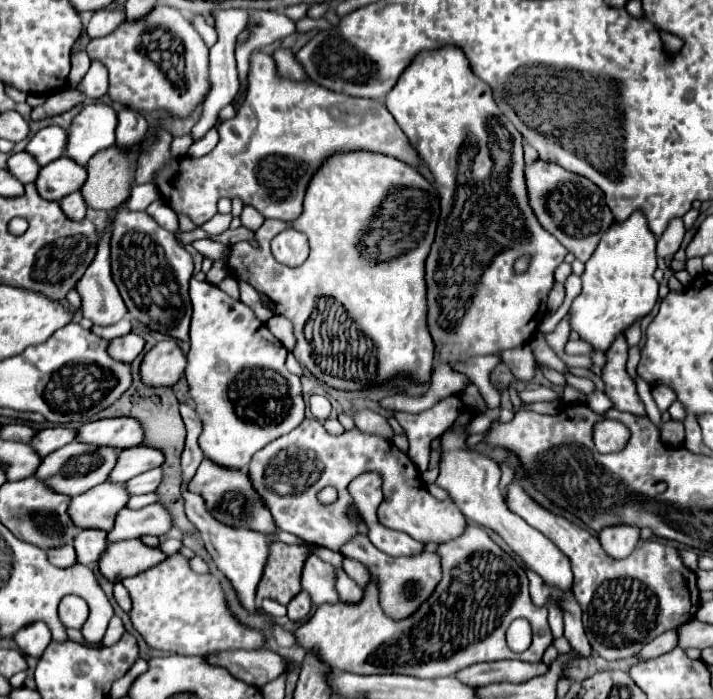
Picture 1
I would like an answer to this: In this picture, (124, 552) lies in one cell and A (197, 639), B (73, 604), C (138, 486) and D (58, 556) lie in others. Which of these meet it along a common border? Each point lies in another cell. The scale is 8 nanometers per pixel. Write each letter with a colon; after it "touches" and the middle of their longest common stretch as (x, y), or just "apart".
A: touches (144, 570)
B: apart
C: apart
D: apart

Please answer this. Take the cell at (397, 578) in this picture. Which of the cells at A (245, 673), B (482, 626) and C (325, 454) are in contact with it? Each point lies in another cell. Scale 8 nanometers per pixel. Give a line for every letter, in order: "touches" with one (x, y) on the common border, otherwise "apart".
A: apart
B: touches (420, 605)
C: touches (352, 539)

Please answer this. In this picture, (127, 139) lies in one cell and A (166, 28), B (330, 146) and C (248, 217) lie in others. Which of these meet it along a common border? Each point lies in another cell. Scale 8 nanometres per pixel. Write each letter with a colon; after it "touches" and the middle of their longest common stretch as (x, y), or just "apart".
A: touches (134, 107)
B: touches (146, 134)
C: apart

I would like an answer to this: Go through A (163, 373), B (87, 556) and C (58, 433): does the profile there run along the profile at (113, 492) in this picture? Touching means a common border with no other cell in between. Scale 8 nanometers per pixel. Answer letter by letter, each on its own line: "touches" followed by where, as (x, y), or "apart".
A: apart
B: touches (95, 528)
C: apart

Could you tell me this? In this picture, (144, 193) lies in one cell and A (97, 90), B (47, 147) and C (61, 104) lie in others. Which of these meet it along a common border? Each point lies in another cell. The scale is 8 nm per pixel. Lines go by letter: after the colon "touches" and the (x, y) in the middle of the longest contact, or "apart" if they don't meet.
A: apart
B: apart
C: apart

